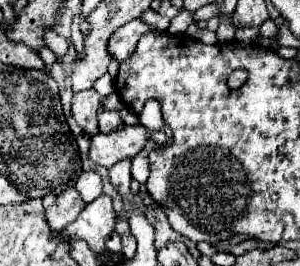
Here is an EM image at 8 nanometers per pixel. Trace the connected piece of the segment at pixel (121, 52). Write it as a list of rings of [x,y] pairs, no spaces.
[[[134,19],[134,21],[122,25],[118,29],[118,33],[114,33],[114,37],[110,37],[110,55],[114,59],[118,59],[118,61],[124,61],[126,57],[130,57],[134,53],[138,39],[142,35],[146,35],[146,33],[156,33],[156,35],[160,33],[160,35],[164,35],[166,31],[158,31],[152,25],[144,23],[142,19]]]

